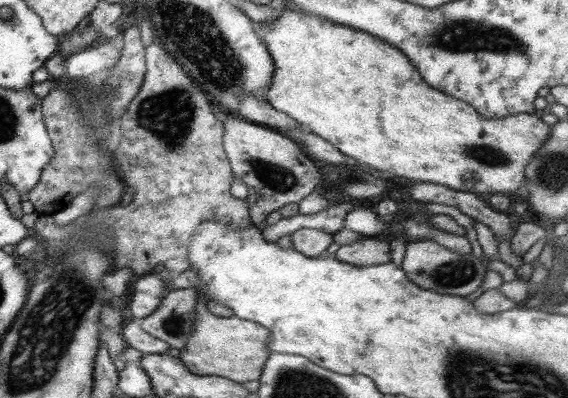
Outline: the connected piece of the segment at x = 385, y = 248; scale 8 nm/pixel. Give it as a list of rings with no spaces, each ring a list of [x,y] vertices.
[[[363,237],[351,245],[342,245],[333,257],[357,267],[389,263],[391,261],[389,244],[390,242]]]

